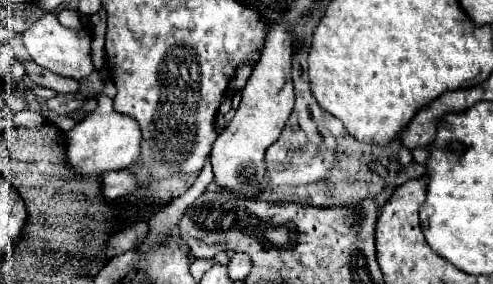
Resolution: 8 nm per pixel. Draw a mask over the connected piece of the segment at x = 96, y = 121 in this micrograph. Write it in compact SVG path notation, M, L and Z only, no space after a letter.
M101 93L97 109L79 121L73 129L65 131L65 159L67 165L81 175L101 175L113 169L125 169L139 157L141 129L139 125L113 109L113 101Z

